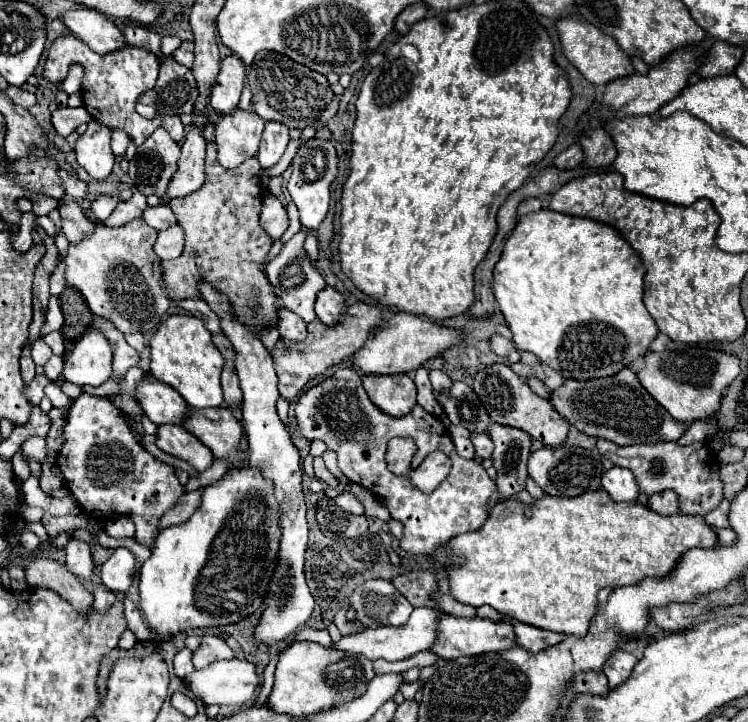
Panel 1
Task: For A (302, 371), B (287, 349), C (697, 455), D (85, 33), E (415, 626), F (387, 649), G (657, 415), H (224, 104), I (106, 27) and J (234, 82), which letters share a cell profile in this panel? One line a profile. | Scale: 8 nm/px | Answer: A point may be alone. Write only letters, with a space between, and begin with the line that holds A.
A B
C
D I
E F
G
H J

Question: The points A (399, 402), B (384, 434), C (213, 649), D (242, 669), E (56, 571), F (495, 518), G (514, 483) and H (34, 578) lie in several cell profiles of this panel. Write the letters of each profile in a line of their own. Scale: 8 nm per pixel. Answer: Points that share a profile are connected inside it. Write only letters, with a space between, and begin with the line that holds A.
A
B
C
D
E H
F
G

